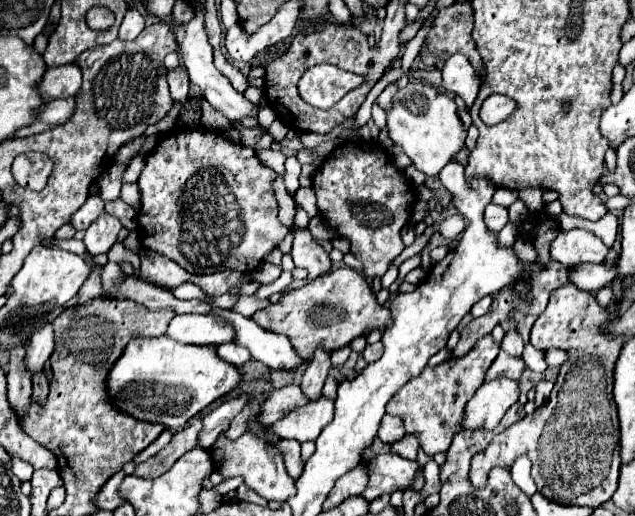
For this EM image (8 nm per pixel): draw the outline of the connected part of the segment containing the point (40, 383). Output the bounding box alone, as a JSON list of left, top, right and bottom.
[33,372,49,406]

